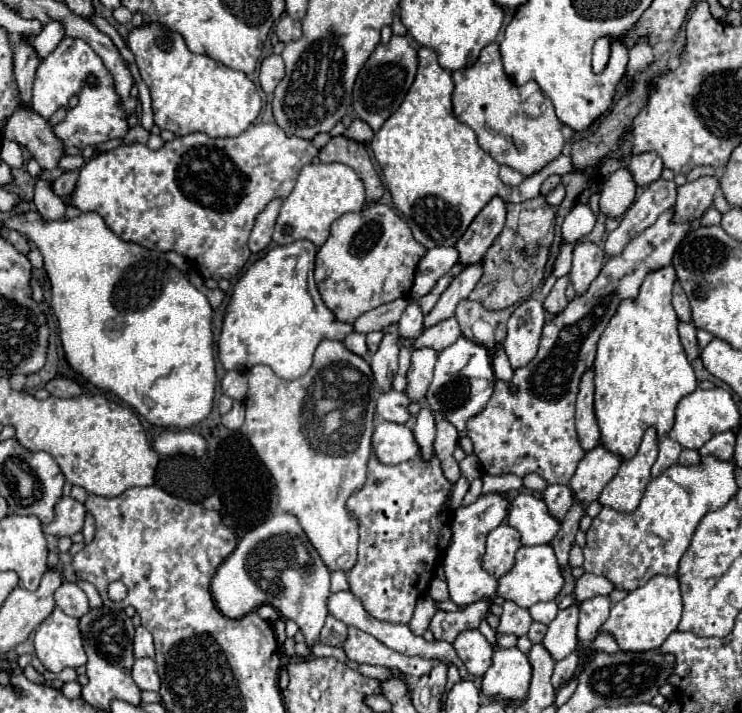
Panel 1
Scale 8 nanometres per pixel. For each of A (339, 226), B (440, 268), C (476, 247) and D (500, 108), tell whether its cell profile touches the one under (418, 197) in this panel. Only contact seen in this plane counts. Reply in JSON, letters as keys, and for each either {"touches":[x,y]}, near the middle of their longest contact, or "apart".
{"A":{"touches":[409,228]},"B":{"touches":[441,246]},"C":{"touches":[477,214]},"D":{"touches":[467,124]}}

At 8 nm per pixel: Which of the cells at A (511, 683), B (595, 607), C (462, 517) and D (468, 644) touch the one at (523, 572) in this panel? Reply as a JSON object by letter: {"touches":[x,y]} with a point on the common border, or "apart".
{"A":"apart","B":"apart","C":{"touches":[497,586]},"D":"apart"}

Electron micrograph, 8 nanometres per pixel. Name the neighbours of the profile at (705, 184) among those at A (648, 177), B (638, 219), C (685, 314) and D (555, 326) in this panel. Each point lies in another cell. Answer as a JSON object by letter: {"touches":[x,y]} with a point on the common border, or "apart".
{"A":"apart","B":{"touches":[676,196]},"C":"apart","D":{"touches":[678,222]}}

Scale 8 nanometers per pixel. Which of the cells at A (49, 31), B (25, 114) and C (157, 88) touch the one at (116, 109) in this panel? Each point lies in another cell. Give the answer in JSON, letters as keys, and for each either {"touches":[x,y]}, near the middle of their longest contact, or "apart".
{"A":{"touches":[53,49]},"B":{"touches":[57,135]},"C":"apart"}

